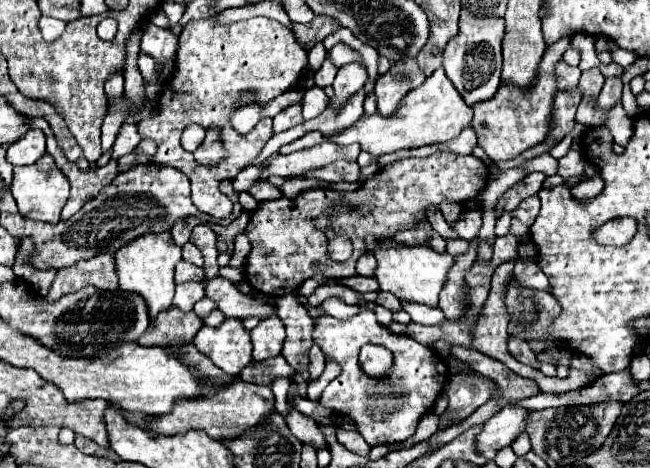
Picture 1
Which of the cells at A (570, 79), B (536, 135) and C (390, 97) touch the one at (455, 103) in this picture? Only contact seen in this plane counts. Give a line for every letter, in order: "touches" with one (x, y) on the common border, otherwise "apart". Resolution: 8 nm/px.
A: apart
B: touches (472, 115)
C: touches (401, 102)

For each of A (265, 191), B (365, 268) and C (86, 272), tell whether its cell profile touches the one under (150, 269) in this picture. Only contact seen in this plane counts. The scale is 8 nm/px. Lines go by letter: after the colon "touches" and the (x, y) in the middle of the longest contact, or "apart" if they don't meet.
A: apart
B: apart
C: touches (116, 272)

